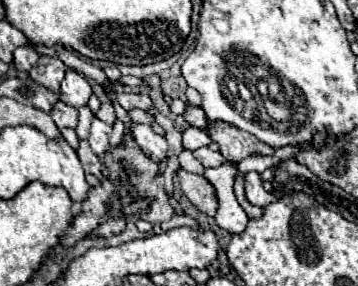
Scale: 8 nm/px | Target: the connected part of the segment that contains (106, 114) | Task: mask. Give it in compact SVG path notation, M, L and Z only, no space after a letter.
M108 101L108 103L102 103L100 109L98 109L98 113L96 113L96 117L98 117L100 121L104 121L104 123L114 123L114 121L116 121L116 113L114 113L112 103L110 103L110 101Z

